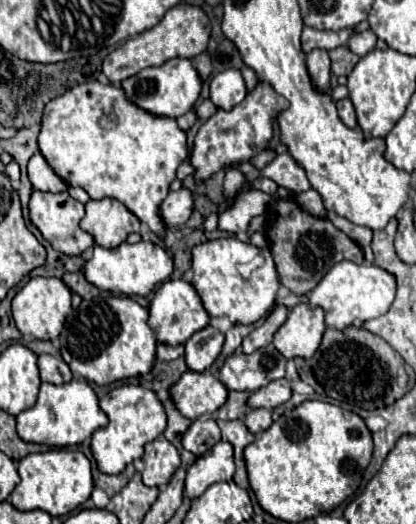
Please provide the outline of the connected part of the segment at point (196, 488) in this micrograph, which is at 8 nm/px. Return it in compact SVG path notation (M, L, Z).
M229 442L215 444L205 456L197 458L185 476L185 496L191 500L201 496L215 482L233 480L233 446Z

